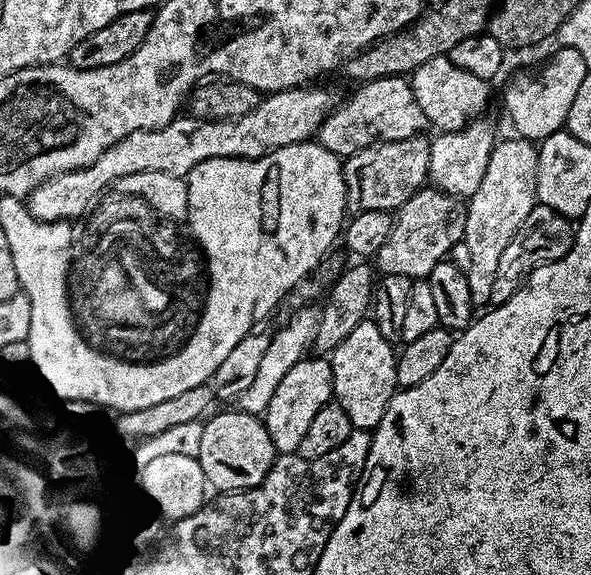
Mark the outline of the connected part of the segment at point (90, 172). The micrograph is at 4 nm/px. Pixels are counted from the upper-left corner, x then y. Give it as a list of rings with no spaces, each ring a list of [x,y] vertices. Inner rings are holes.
[[[297,87],[283,89],[277,93],[269,93],[259,103],[254,111],[242,115],[238,119],[229,121],[207,121],[191,115],[177,116],[175,121],[170,122],[161,129],[139,129],[126,139],[114,143],[94,163],[84,165],[80,169],[74,169],[69,173],[59,173],[56,177],[44,181],[30,195],[30,208],[41,221],[68,221],[80,219],[85,216],[101,200],[104,188],[115,186],[122,175],[134,175],[134,171],[166,171],[179,177],[184,177],[198,163],[206,163],[206,159],[218,159],[219,157],[238,157],[251,159],[265,157],[267,153],[278,151],[287,145],[297,145],[303,141],[313,140],[319,134],[320,124],[336,110],[338,97],[335,97],[328,89],[312,89],[316,87]]]

